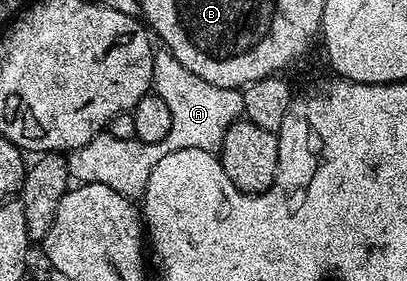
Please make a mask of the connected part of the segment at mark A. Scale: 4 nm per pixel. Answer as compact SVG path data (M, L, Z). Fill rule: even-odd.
M163 47L157 48L152 54L152 89L163 99L166 107L170 107L170 135L166 135L166 139L153 145L142 145L114 143L111 135L107 131L102 131L97 137L89 139L82 147L73 149L67 154L68 175L73 182L85 185L102 183L114 191L135 198L143 194L146 183L150 179L150 171L154 171L154 163L158 163L162 155L170 155L170 151L179 149L219 150L224 143L226 131L235 121L241 120L244 111L244 95L241 90L214 87L214 83L206 83L206 79L198 79L194 71L186 71L186 67L182 67L182 63L178 63L178 59L174 59L174 55Z

